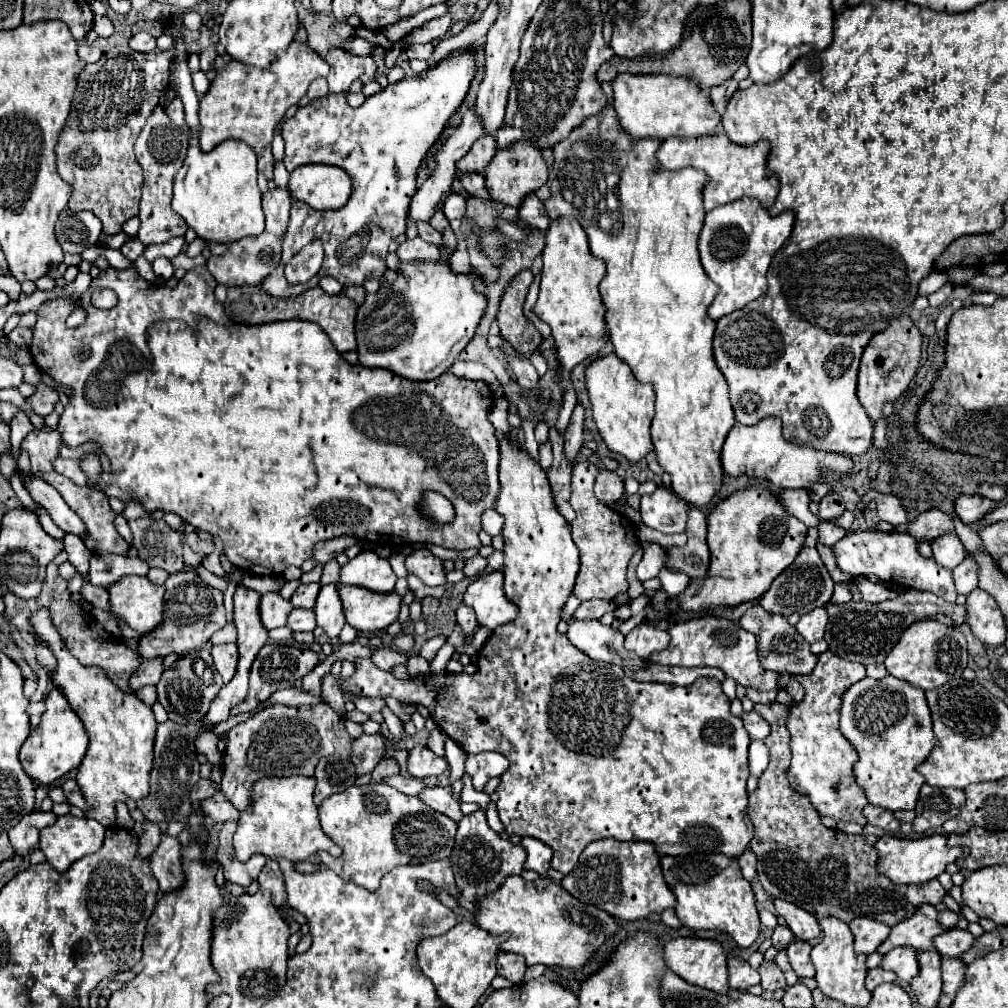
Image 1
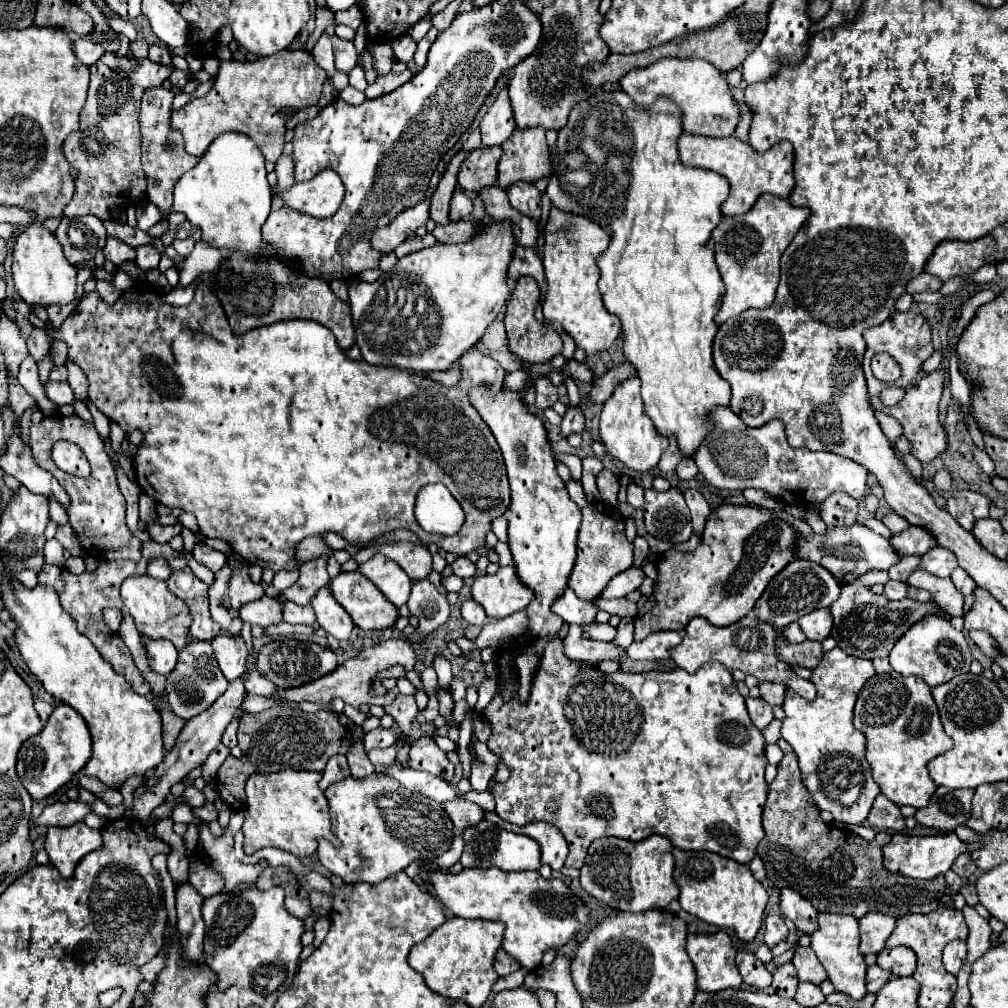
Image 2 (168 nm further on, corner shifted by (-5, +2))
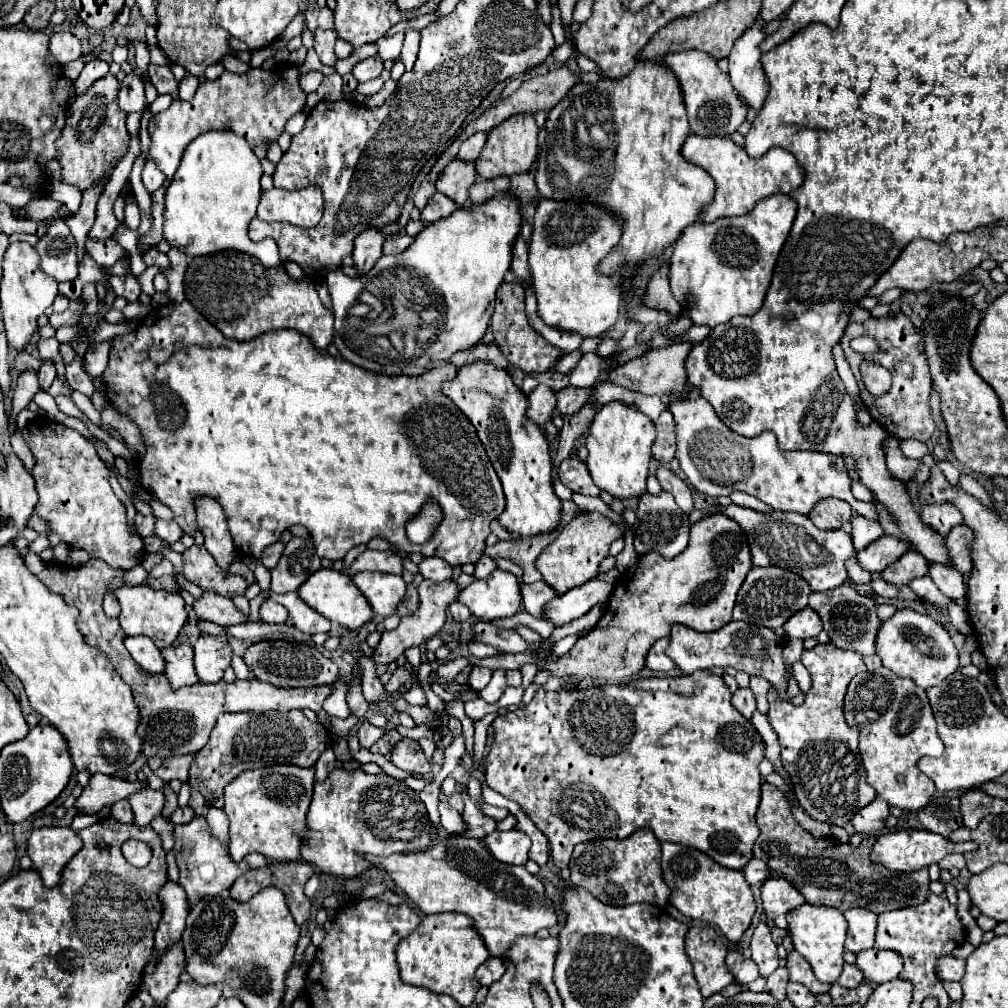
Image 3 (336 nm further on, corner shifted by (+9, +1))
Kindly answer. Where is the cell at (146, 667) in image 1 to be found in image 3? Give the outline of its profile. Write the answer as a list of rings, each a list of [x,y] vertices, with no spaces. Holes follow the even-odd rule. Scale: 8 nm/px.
[[[127,636],[125,648],[131,654],[131,658],[149,674],[159,674],[165,668],[165,660],[161,656],[161,650],[147,638],[147,636]]]

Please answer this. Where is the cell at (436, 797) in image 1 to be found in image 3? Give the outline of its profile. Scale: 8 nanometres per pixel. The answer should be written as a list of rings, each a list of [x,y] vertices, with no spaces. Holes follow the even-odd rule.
[[[473,800],[469,804],[465,802],[465,808],[463,808],[463,814],[461,816],[463,816],[463,822],[467,824],[467,828],[463,832],[459,832],[459,834],[453,834],[453,838],[457,838],[457,836],[461,836],[461,838],[483,838],[485,834],[493,832],[495,830],[495,824],[497,824],[493,818],[485,816],[473,804]]]

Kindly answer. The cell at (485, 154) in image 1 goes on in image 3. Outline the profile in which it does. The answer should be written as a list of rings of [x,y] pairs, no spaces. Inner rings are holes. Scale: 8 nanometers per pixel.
[[[455,158],[441,174],[437,180],[437,190],[445,196],[449,196],[453,202],[463,204],[469,198],[469,188],[477,180],[477,170],[475,162],[465,162]]]

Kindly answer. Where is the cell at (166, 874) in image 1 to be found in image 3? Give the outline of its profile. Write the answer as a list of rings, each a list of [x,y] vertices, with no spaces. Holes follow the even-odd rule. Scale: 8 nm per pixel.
[[[171,944],[159,958],[153,974],[143,978],[141,990],[147,990],[155,1000],[165,1002],[165,998],[177,988],[179,974],[185,970],[185,952],[183,944]]]

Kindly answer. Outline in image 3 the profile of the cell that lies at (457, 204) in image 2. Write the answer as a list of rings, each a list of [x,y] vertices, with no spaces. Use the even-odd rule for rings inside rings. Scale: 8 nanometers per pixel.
[[[435,192],[435,194],[431,196],[431,200],[427,202],[425,210],[421,210],[421,220],[423,220],[425,224],[433,224],[433,222],[437,222],[439,218],[449,216],[449,214],[455,212],[457,208],[459,208],[459,206],[457,206],[453,200],[449,200],[445,194]]]

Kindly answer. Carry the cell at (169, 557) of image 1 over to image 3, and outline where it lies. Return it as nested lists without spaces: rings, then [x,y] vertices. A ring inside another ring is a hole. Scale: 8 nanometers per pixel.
[[[157,520],[157,522],[155,522],[155,534],[157,534],[159,538],[163,538],[165,542],[173,544],[173,542],[177,542],[177,540],[181,538],[183,530],[181,530],[181,526],[179,526],[177,522],[165,522],[165,520]]]

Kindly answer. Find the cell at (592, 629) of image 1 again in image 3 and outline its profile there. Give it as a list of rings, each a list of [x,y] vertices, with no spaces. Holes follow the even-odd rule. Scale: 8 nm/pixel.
[[[533,582],[529,586],[521,584],[521,596],[525,610],[535,618],[545,618],[545,606],[549,600],[557,598],[559,594],[547,582]]]

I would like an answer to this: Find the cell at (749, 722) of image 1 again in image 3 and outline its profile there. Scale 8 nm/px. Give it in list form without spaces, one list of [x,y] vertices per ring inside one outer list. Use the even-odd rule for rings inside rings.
[[[739,688],[739,690],[733,694],[733,706],[735,706],[747,720],[751,720],[753,712],[757,710],[755,698],[753,698],[753,694],[751,694],[749,688]]]

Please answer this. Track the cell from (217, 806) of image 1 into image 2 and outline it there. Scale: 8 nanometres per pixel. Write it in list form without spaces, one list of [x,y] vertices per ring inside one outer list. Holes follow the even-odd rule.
[[[205,803],[201,807],[195,807],[193,809],[193,815],[199,817],[201,821],[205,821],[205,823],[211,823],[213,819],[217,819],[217,809],[215,809],[213,803]]]

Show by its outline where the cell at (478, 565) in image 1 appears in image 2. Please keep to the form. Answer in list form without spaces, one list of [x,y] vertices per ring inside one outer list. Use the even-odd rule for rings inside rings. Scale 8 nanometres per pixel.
[[[457,557],[453,563],[451,563],[451,569],[453,569],[453,575],[461,577],[461,579],[467,579],[467,577],[473,577],[477,573],[477,567],[467,559],[467,557]]]

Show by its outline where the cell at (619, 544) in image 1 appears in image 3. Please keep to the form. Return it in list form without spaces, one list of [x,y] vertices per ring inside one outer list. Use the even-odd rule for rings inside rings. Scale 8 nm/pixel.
[[[595,512],[577,514],[537,558],[535,568],[543,574],[543,580],[557,592],[565,594],[583,582],[589,582],[599,576],[599,564],[609,556],[609,546],[613,540],[621,538],[623,530],[617,528],[611,520]]]

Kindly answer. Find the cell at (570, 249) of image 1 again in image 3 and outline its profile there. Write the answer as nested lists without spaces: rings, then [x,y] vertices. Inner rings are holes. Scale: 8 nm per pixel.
[[[557,200],[539,202],[529,242],[529,268],[537,296],[537,314],[547,326],[595,338],[617,322],[621,308],[619,278],[601,276],[595,268],[619,242],[619,236],[619,222],[599,206]]]

